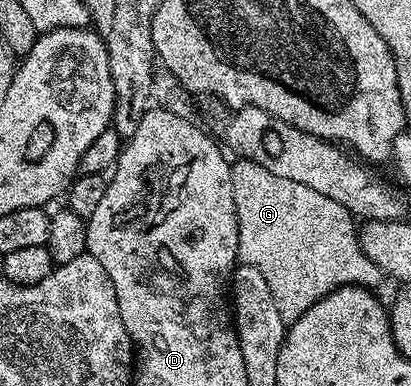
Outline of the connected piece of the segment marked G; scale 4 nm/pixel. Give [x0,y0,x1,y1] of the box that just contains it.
[231,158,384,324]

